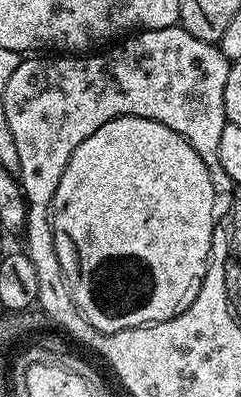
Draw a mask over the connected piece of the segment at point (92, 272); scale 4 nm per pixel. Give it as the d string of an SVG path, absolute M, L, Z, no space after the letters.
M127 116L108 120L76 152L72 152L72 160L68 160L68 168L64 168L64 176L60 176L60 184L56 184L54 199L50 205L50 223L52 236L56 240L56 257L60 259L60 268L64 272L64 280L70 289L72 300L76 308L86 318L86 323L101 334L115 334L128 328L137 326L151 326L154 322L172 320L192 300L196 300L196 292L200 292L200 284L204 284L206 269L210 263L210 249L216 233L214 227L214 197L216 191L212 180L208 176L208 168L204 168L204 160L196 156L196 148L188 144L188 140L181 138L172 128L160 124L156 120Z

